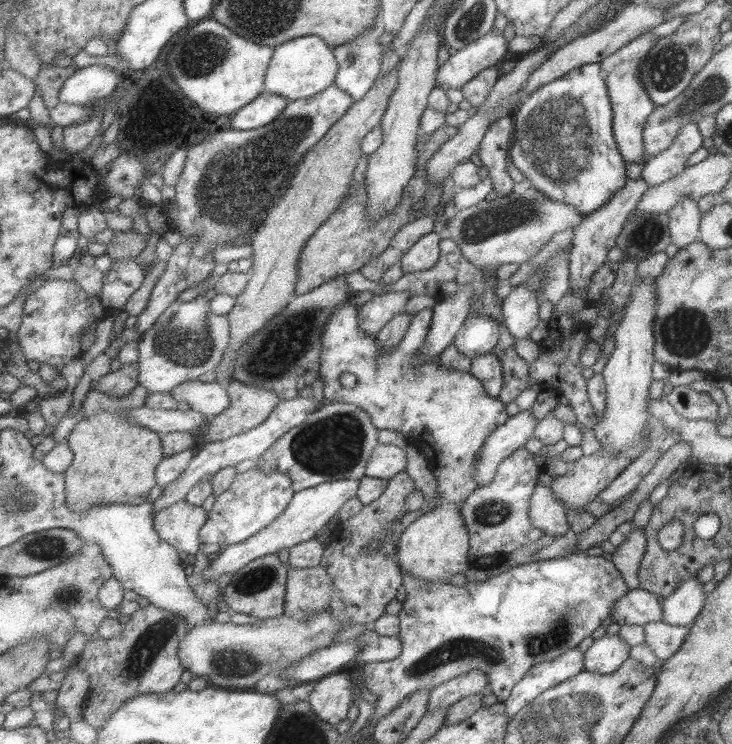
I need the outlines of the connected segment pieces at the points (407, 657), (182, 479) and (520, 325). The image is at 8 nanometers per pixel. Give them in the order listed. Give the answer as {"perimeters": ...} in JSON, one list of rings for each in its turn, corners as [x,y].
{"perimeters":[[[[585,552],[506,567],[500,569],[496,576],[489,574],[483,581],[471,581],[465,586],[450,582],[428,582],[415,578],[407,571],[403,571],[403,576],[408,596],[398,614],[401,654],[393,660],[365,663],[359,674],[360,680],[363,680],[362,686],[378,696],[374,704],[375,711],[367,720],[367,725],[375,727],[395,711],[405,698],[413,696],[418,690],[438,688],[472,670],[482,670],[487,674],[490,678],[488,691],[496,696],[497,703],[504,703],[532,666],[551,660],[567,652],[567,649],[576,648],[583,638],[587,638],[607,618],[611,605],[628,591],[612,561],[601,556],[586,556]]],[[[299,396],[291,400],[282,400],[271,413],[270,418],[266,422],[263,422],[263,425],[228,440],[207,443],[205,446],[199,448],[198,454],[191,462],[189,468],[187,468],[185,474],[179,476],[175,482],[171,482],[163,490],[161,497],[154,501],[153,513],[156,515],[162,509],[169,508],[169,506],[175,505],[177,502],[185,501],[193,487],[209,475],[213,475],[228,467],[235,467],[239,462],[243,462],[244,460],[256,462],[271,446],[276,444],[281,436],[290,432],[296,425],[303,424],[309,418],[309,415],[312,415],[321,404],[323,403],[312,396],[309,398]]],[[[522,283],[511,287],[509,294],[502,300],[502,321],[509,334],[515,338],[528,338],[539,319],[537,306],[540,299],[533,290]]]]}

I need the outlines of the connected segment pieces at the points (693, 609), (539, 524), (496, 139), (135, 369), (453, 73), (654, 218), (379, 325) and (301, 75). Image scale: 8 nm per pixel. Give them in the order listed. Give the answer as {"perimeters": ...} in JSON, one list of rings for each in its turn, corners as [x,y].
{"perimeters":[[[[696,576],[684,580],[669,596],[663,598],[660,604],[661,622],[673,626],[689,626],[698,617],[707,595],[701,591],[703,584],[699,583]]],[[[548,481],[535,484],[529,496],[528,515],[531,524],[549,536],[563,536],[570,528],[566,521],[566,510],[553,497]]],[[[511,115],[499,117],[491,123],[477,151],[482,164],[488,169],[496,196],[509,194],[514,184],[505,170],[505,162],[510,161],[508,150],[512,142],[513,128],[514,119]]],[[[137,357],[125,362],[121,370],[108,372],[94,384],[94,388],[116,400],[119,397],[127,396],[140,386],[140,363]]],[[[491,32],[479,40],[468,44],[463,50],[456,51],[440,66],[437,78],[437,88],[463,89],[474,80],[482,70],[496,65],[516,44],[505,41],[502,32]]],[[[640,212],[623,224],[615,245],[623,251],[623,260],[637,264],[649,254],[665,250],[669,243],[668,216]]],[[[389,291],[382,295],[374,295],[371,300],[363,304],[358,313],[361,330],[370,336],[378,335],[395,316],[407,311],[410,292]]],[[[307,35],[294,38],[276,48],[266,74],[265,92],[290,100],[310,98],[336,84],[339,67],[334,47],[320,36]]]]}

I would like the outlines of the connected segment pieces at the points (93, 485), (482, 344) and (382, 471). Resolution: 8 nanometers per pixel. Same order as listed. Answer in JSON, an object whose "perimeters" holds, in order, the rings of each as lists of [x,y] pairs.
{"perimeters":[[[[131,409],[97,411],[77,423],[68,436],[75,460],[67,475],[67,505],[73,513],[89,513],[91,509],[111,505],[147,503],[151,490],[158,486],[157,470],[165,459],[161,435],[137,423],[128,412]]],[[[479,316],[479,318],[469,318],[465,322],[461,334],[454,338],[454,344],[463,354],[474,359],[492,352],[498,336],[497,323],[491,316]]],[[[379,444],[367,466],[366,476],[390,480],[407,469],[407,452],[399,446]]]]}

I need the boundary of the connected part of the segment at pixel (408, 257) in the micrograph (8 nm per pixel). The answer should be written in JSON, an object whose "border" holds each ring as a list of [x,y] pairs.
{"border":[[[431,232],[423,236],[413,248],[410,248],[400,262],[405,274],[434,268],[442,257],[441,244],[444,235]]]}

